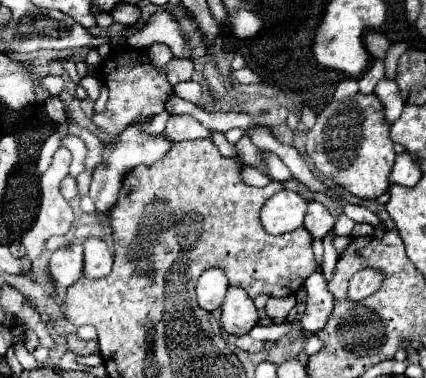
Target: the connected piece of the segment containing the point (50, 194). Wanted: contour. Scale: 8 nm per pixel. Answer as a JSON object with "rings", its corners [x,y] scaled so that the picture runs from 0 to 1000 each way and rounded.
{"rings":[[[153,389],[134,394],[115,447],[96,468],[96,521],[82,569],[87,595],[68,611],[153,622],[167,606],[176,569],[157,542],[157,532],[138,516],[138,484],[157,468],[162,431],[167,431],[167,405]]]}

